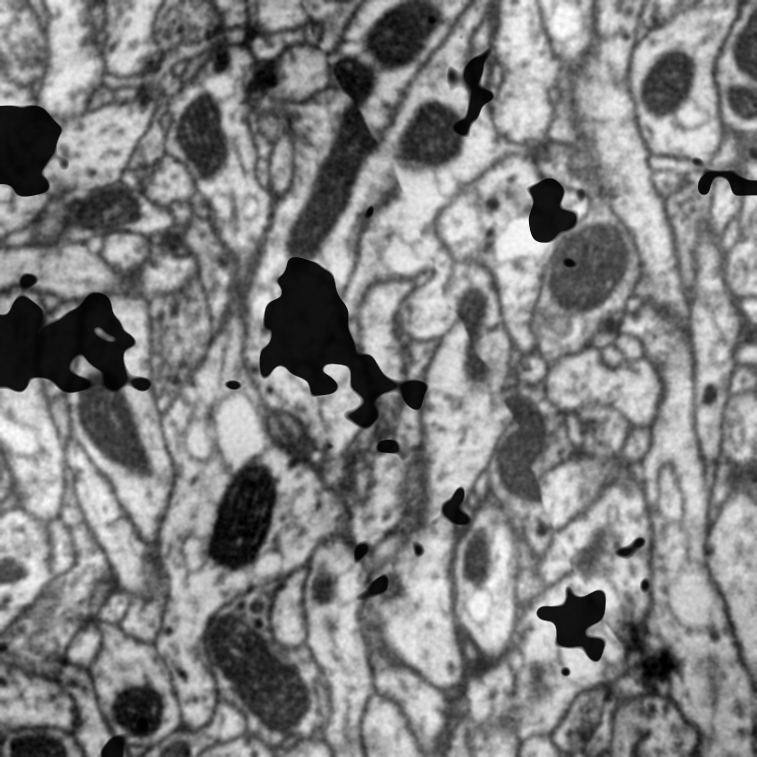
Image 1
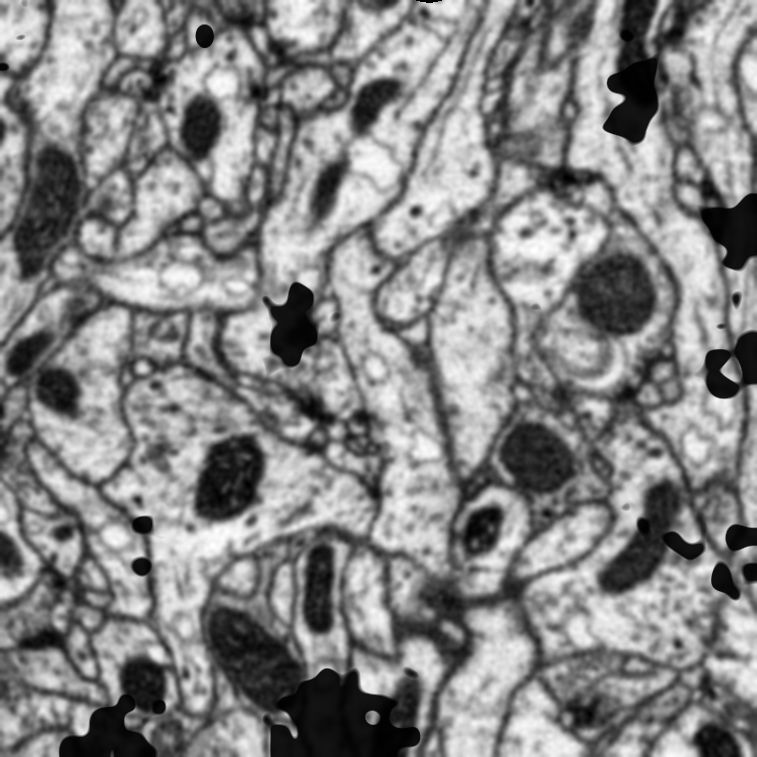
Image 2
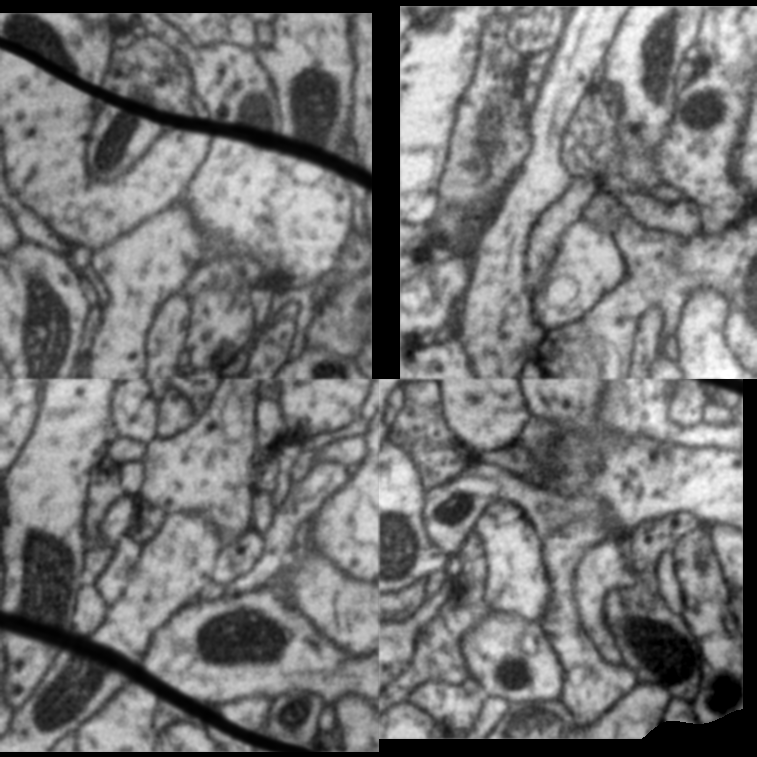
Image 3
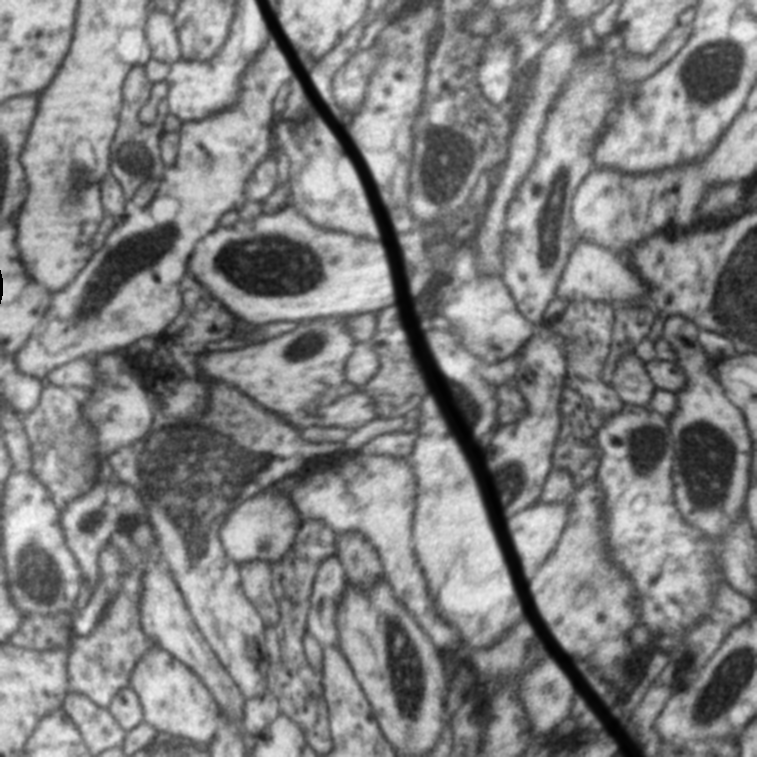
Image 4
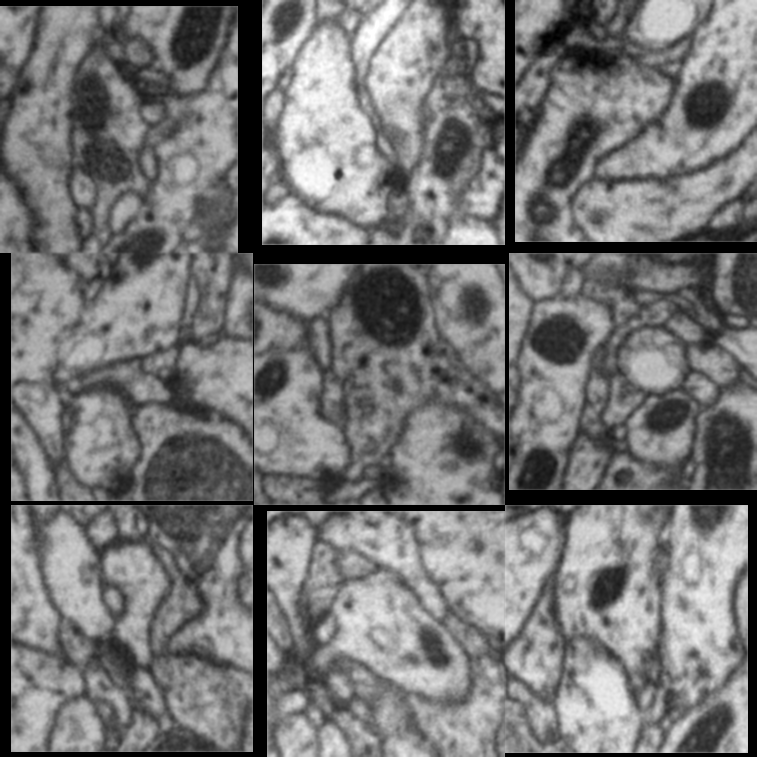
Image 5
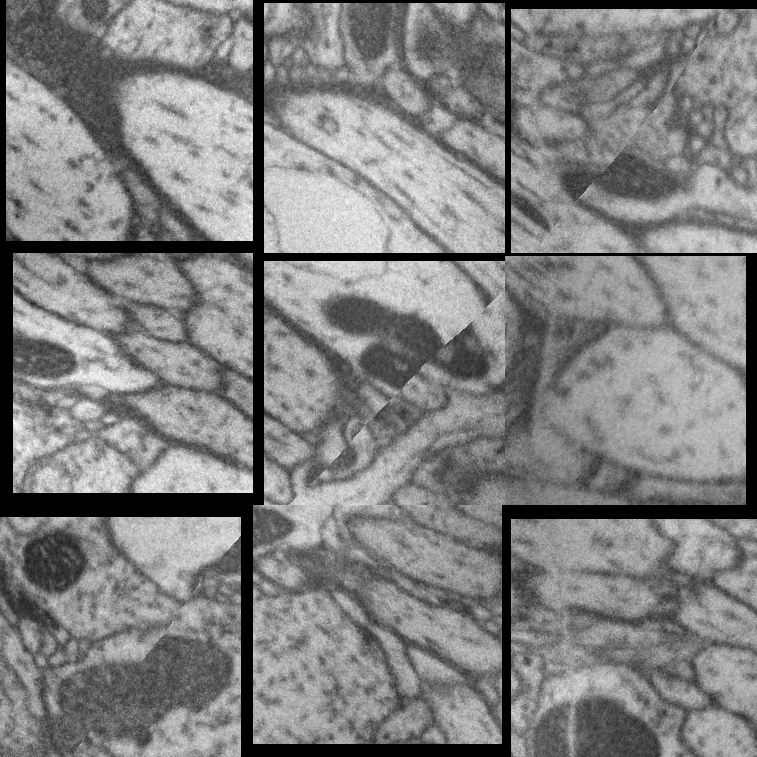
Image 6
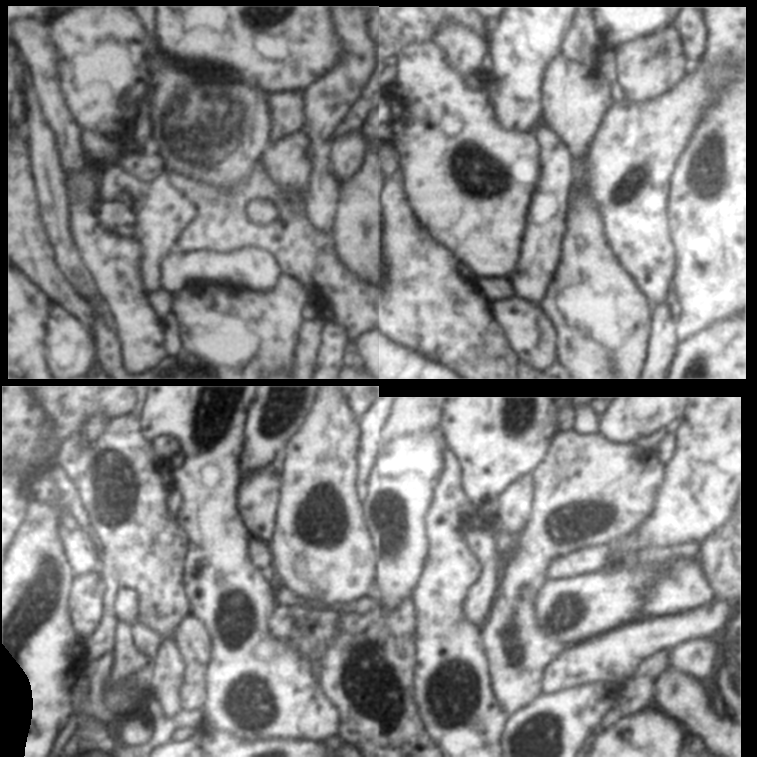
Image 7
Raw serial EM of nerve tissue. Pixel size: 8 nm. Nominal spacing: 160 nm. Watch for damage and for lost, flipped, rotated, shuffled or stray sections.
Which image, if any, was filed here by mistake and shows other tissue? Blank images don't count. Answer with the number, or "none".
6

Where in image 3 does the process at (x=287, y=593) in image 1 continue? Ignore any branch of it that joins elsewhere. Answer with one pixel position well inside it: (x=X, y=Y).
(x=668, y=581)

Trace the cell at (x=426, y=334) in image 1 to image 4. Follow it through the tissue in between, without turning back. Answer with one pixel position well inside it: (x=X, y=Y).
(x=270, y=274)

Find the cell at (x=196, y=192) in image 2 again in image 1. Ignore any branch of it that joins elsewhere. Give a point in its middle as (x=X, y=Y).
(x=171, y=182)

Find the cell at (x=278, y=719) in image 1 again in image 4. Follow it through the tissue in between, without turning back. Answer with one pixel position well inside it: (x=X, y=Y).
(x=288, y=676)

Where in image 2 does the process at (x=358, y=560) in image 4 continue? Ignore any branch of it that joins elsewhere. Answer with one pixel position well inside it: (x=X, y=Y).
(x=365, y=578)

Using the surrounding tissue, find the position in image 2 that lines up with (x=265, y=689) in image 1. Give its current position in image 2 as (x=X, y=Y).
(x=250, y=666)

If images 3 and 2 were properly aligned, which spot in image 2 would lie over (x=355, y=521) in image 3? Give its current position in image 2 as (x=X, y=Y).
(x=350, y=159)

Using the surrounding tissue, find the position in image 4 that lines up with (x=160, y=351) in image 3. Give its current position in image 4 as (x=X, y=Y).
(x=538, y=730)

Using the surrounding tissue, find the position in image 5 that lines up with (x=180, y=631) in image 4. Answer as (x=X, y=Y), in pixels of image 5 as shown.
(x=186, y=631)

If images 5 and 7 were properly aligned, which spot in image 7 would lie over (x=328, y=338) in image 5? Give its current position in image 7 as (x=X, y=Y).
(x=332, y=712)

